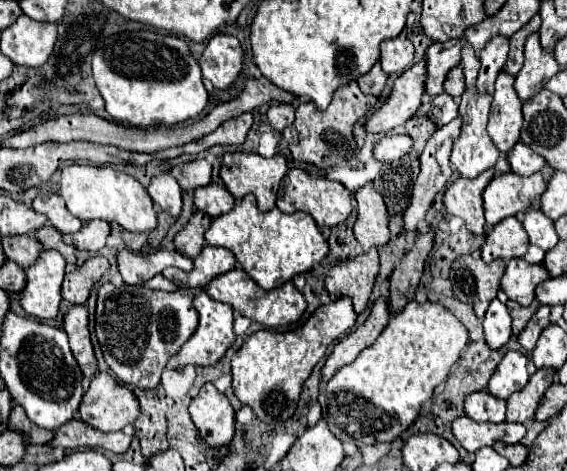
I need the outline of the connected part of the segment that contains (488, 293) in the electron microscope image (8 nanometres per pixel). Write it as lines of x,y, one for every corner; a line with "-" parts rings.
459,256
451,264
449,280
453,282
453,294
461,302
467,302
475,308
479,318
485,316
485,308
497,296
501,286
501,276
505,274
505,262
493,260
483,262
473,256

